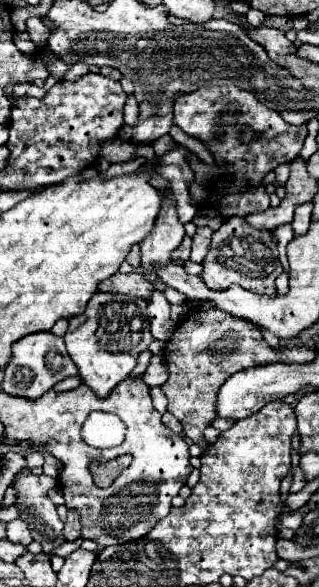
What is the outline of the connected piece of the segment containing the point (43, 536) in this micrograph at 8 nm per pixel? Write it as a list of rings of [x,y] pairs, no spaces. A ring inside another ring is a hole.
[[[28,474],[16,482],[16,506],[22,512],[20,518],[28,524],[32,538],[42,544],[44,554],[52,554],[62,542],[66,542],[62,534],[64,524],[56,514],[56,506],[46,496],[46,492],[54,486],[56,478],[46,474]]]

